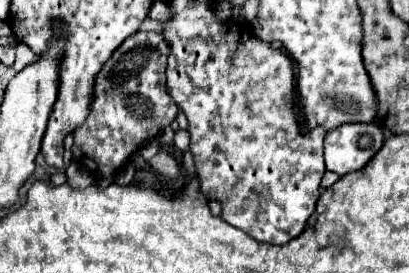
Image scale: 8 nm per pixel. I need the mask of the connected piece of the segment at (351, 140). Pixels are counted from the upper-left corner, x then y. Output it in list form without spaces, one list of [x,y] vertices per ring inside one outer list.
[[[342,124],[326,132],[324,160],[330,172],[344,176],[360,170],[380,148],[382,132],[378,124]]]

